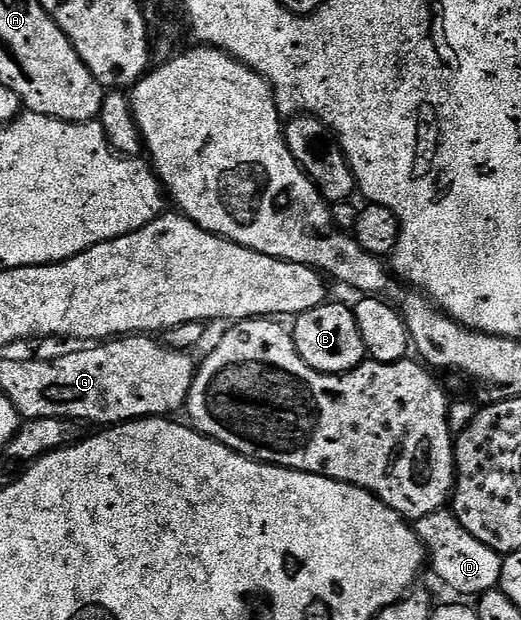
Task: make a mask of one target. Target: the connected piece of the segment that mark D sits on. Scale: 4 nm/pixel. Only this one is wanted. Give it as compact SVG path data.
M447 508L416 519L416 534L427 551L429 564L438 578L455 592L465 596L478 597L487 590L496 589L499 584L501 556L488 545L482 544L456 520Z

